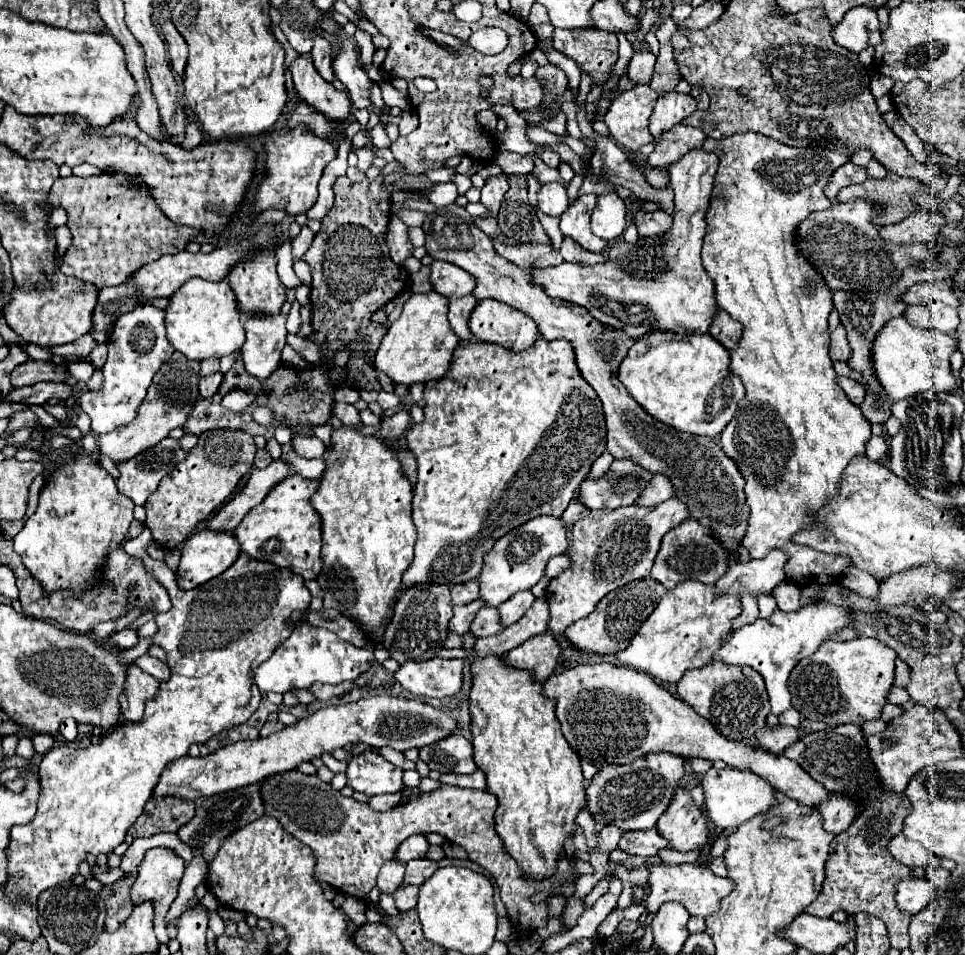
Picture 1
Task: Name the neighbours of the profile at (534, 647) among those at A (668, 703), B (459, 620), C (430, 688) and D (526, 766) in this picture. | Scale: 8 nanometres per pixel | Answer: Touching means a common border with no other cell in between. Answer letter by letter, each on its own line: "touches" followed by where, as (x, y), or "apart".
A: touches (547, 676)
B: apart
C: apart
D: touches (521, 669)

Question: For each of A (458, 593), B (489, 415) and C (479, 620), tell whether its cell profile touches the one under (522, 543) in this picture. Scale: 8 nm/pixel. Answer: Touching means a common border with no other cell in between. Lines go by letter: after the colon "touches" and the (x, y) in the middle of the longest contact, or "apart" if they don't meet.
A: touches (478, 588)
B: touches (510, 531)
C: touches (491, 606)

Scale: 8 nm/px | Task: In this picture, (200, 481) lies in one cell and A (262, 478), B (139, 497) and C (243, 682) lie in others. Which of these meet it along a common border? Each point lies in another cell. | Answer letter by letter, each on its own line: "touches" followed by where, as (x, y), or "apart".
A: touches (228, 499)
B: touches (163, 477)
C: touches (150, 532)

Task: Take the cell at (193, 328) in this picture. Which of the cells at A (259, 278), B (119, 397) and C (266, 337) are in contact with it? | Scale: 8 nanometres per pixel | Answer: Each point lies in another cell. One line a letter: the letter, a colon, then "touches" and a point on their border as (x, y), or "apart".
A: touches (235, 298)
B: touches (166, 333)
C: touches (244, 333)

